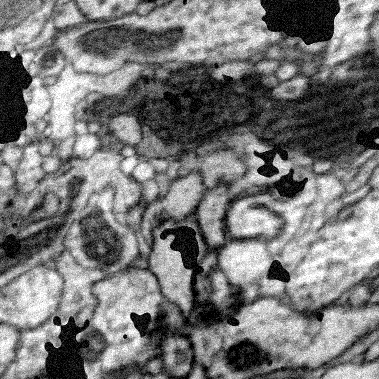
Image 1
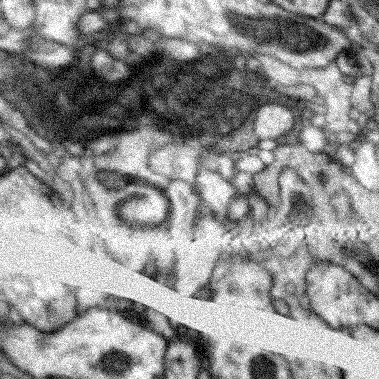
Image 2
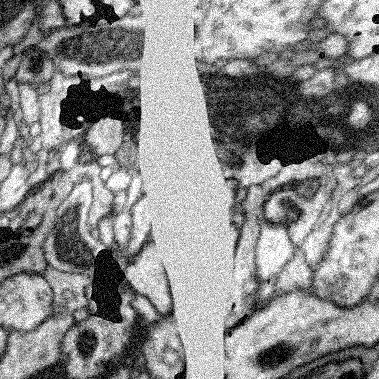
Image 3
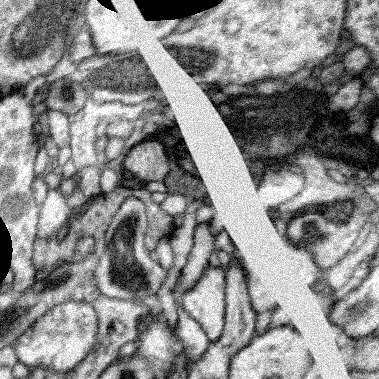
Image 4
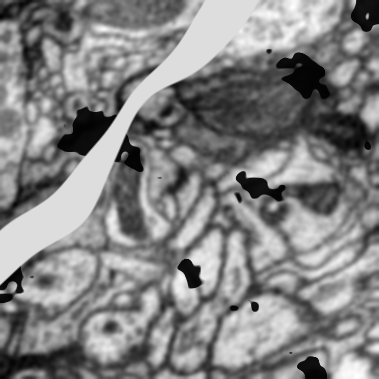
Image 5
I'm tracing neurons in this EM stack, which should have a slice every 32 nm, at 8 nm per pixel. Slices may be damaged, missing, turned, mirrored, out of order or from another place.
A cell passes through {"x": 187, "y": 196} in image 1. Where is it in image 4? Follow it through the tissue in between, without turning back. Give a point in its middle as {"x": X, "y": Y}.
{"x": 198, "y": 264}

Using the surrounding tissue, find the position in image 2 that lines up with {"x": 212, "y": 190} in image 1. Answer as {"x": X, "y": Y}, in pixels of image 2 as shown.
{"x": 181, "y": 180}

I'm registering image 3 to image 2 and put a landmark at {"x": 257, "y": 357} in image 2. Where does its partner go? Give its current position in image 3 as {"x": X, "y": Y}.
{"x": 91, "y": 329}

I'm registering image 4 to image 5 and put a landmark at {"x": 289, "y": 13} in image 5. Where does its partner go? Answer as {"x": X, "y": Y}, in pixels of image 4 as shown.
{"x": 286, "y": 37}

